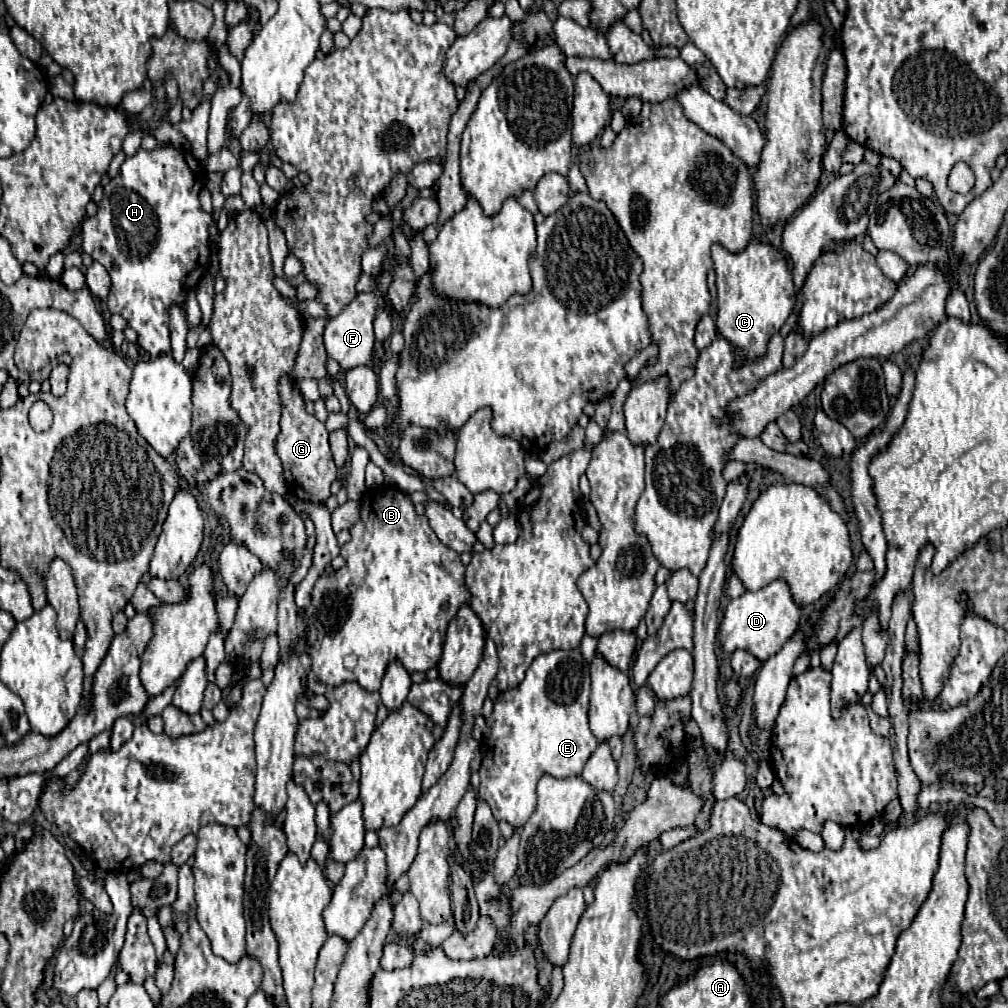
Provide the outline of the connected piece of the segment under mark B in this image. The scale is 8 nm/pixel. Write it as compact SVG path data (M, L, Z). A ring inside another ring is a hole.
M381 486L363 496L359 524L351 528L351 540L341 546L341 556L347 564L329 576L319 576L311 592L311 604L305 608L305 652L311 658L315 680L331 688L357 682L363 690L377 692L391 662L401 662L409 674L431 670L439 662L443 636L451 618L461 604L471 600L467 588L463 588L465 566L459 554L439 542L427 518L415 514L407 494L391 486ZM349 654L357 656L357 666L351 672L343 666Z

